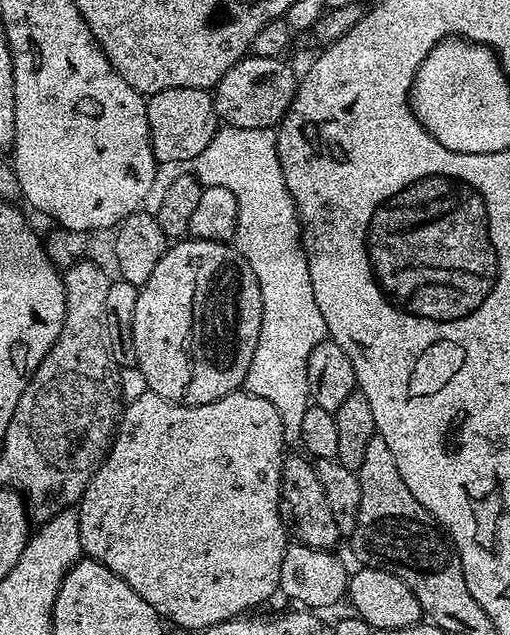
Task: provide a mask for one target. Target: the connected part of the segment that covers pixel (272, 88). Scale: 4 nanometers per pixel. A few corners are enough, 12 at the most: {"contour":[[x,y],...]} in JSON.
{"contour":[[251,54],[213,88],[225,126],[281,123],[299,76]]}

